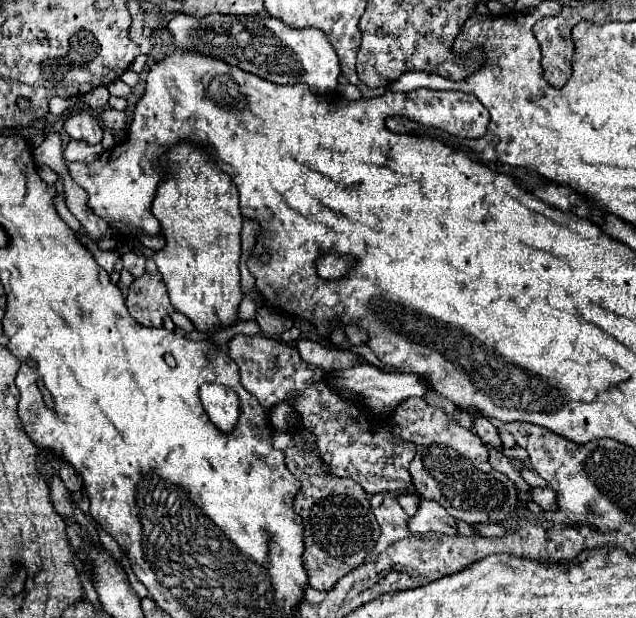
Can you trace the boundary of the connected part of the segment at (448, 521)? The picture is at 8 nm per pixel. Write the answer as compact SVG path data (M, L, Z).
M423 497L419 511L409 519L407 525L413 531L413 535L425 535L425 533L459 535L457 521L443 507L437 507L433 501L427 501Z

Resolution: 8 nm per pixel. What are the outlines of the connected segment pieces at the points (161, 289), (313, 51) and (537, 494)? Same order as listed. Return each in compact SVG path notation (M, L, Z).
M149 271L129 285L125 303L131 317L145 327L161 327L163 317L175 311L169 303L167 287L161 279L161 273Z
M179 13L169 21L169 31L175 37L175 49L189 49L223 59L271 83L305 83L315 89L313 93L329 93L337 87L341 73L339 59L321 29L295 29L269 15L207 15L197 19Z
M533 489L531 491L531 497L533 501L541 507L541 509L557 509L557 503L555 503L555 491L553 489Z

